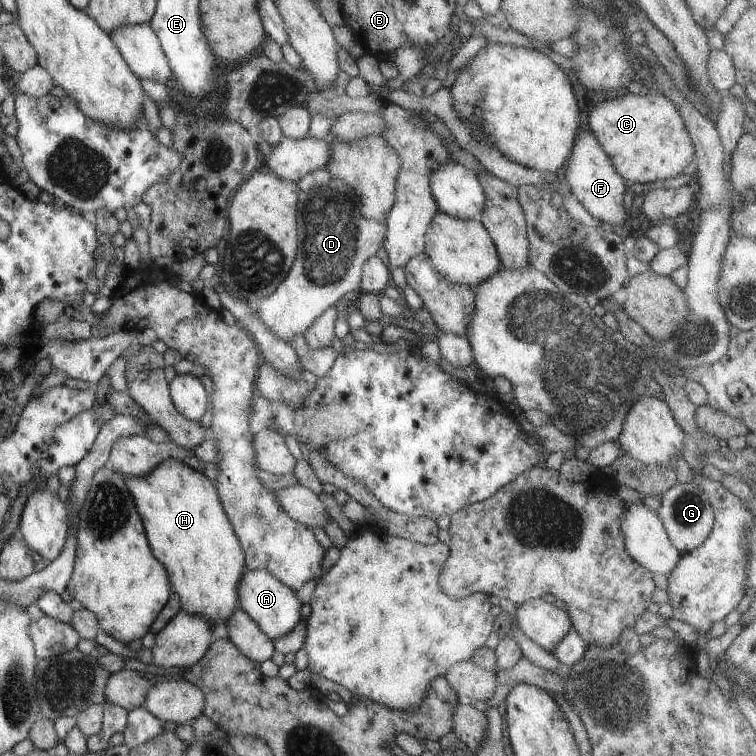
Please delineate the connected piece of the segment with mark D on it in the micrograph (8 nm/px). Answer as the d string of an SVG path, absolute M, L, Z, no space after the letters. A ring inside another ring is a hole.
M331 176L326 186L318 186L316 189L300 190L298 196L298 254L294 259L288 276L280 283L280 286L269 296L263 298L255 308L260 320L276 334L280 340L290 343L290 340L298 334L304 334L314 320L332 305L336 305L345 294L354 292L360 288L363 264L370 256L377 254L386 238L386 221L364 218L359 211L361 198L346 182Z

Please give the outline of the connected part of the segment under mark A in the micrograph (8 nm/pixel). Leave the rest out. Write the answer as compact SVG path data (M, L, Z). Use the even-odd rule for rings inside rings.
M246 570L242 576L242 582L238 584L238 602L240 607L250 615L250 618L260 627L260 630L274 638L286 636L292 632L298 622L302 620L300 608L302 601L298 599L296 591L280 582L273 574L267 570Z

